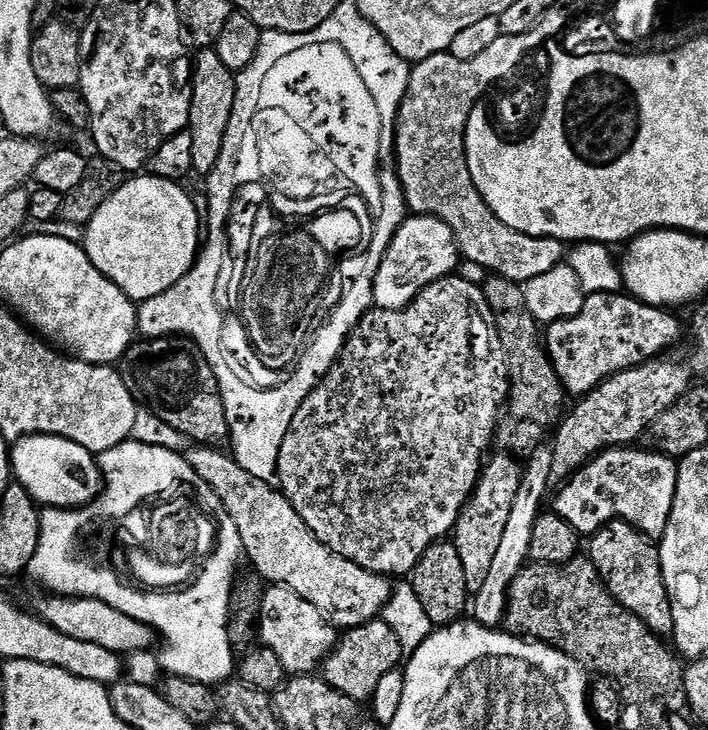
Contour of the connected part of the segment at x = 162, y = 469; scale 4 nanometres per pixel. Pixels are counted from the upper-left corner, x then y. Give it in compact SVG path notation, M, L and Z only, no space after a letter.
M131 438L123 440L118 446L99 453L98 463L102 477L102 494L116 512L124 512L140 500L140 496L152 496L160 489L168 488L179 477L196 476L196 469L183 455L176 453L175 447L146 446Z

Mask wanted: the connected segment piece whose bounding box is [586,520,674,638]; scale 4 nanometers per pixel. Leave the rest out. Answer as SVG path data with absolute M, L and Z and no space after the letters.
M612 520L603 524L587 541L586 555L594 562L600 580L621 606L630 610L630 614L638 617L656 636L671 637L674 630L674 606L670 606L660 550L653 537L639 532L633 524L627 524L624 520Z

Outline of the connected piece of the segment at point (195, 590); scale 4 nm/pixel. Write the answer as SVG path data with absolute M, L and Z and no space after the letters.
M201 482L198 487L204 504L216 512L224 532L220 532L220 549L216 556L212 556L212 564L208 564L208 570L195 587L183 591L183 596L139 595L116 584L116 580L108 573L88 568L87 564L76 564L76 556L72 556L72 536L76 536L76 524L80 524L80 516L72 516L72 508L44 508L41 511L38 551L34 553L27 573L51 595L72 599L93 597L106 602L106 606L114 606L114 610L122 610L122 614L142 622L153 633L160 635L161 632L164 635L164 649L159 649L158 655L165 673L184 676L187 680L197 680L209 686L219 686L231 681L234 676L234 657L228 641L228 607L232 584L241 571L240 563L243 565L246 557L242 534L238 534L238 522L230 518L206 482Z

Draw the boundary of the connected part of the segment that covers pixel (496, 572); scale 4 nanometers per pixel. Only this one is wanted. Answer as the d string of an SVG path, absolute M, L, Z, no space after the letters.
M541 446L527 457L520 474L518 495L514 497L514 507L510 510L510 518L506 521L506 530L502 533L502 542L494 557L490 575L482 585L482 590L474 594L470 604L475 623L485 624L487 628L499 629L504 622L504 612L508 608L508 591L514 578L530 560L530 537L534 534L534 522L545 507L544 499L548 496L550 485L550 466L554 466L551 447Z

